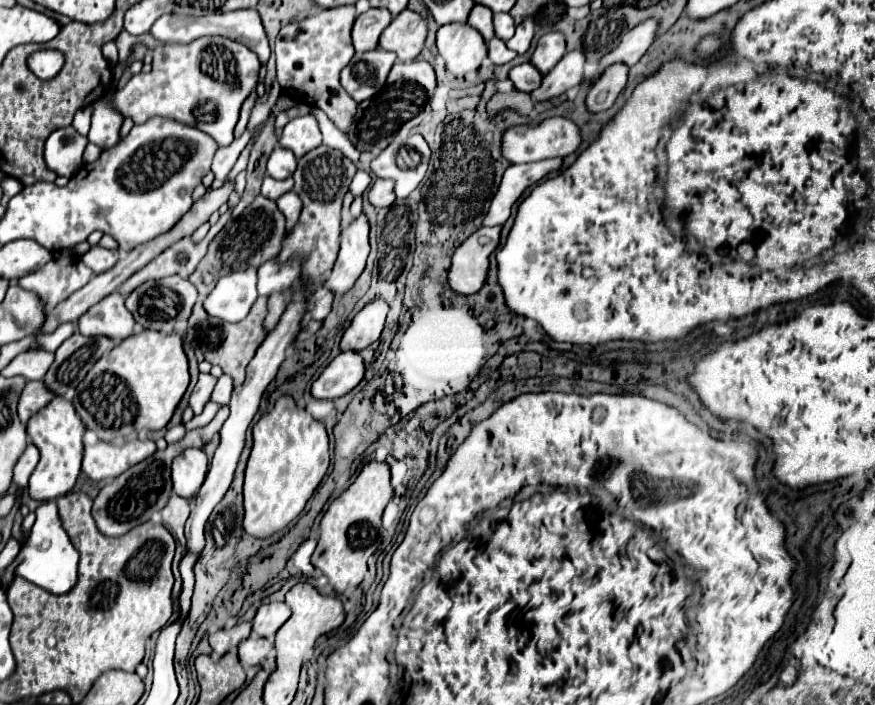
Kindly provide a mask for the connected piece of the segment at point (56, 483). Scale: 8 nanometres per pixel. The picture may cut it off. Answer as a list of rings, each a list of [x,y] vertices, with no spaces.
[[[54,397],[44,409],[40,409],[36,415],[30,417],[26,423],[26,431],[30,441],[40,451],[40,461],[30,475],[30,497],[36,501],[50,501],[58,499],[72,491],[82,463],[82,433],[84,425],[80,417],[74,411],[74,405],[66,401],[64,397]]]

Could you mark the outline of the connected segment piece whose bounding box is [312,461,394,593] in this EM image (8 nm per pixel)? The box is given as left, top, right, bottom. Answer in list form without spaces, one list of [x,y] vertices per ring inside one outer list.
[[[368,461],[356,481],[332,501],[328,511],[322,515],[320,521],[320,539],[318,547],[312,555],[312,565],[322,571],[330,585],[336,589],[336,593],[344,593],[348,587],[356,587],[362,583],[362,579],[368,573],[368,557],[378,549],[380,545],[380,517],[394,495],[390,485],[390,467],[388,463],[380,461]]]

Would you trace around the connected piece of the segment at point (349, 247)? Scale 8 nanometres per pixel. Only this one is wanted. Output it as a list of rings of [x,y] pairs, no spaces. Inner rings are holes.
[[[364,215],[354,219],[342,231],[342,243],[340,243],[338,259],[336,259],[328,279],[324,281],[324,289],[332,291],[336,297],[348,293],[354,287],[356,279],[364,271],[366,257],[370,251],[368,231],[370,231],[370,227],[368,227],[368,219]]]

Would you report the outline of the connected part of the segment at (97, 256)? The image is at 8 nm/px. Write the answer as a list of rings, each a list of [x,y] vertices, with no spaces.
[[[96,245],[88,253],[82,255],[82,263],[86,267],[90,267],[94,271],[94,275],[98,275],[98,273],[104,273],[110,267],[114,267],[116,261],[118,261],[118,257],[120,257],[118,249],[104,249],[104,247]]]

